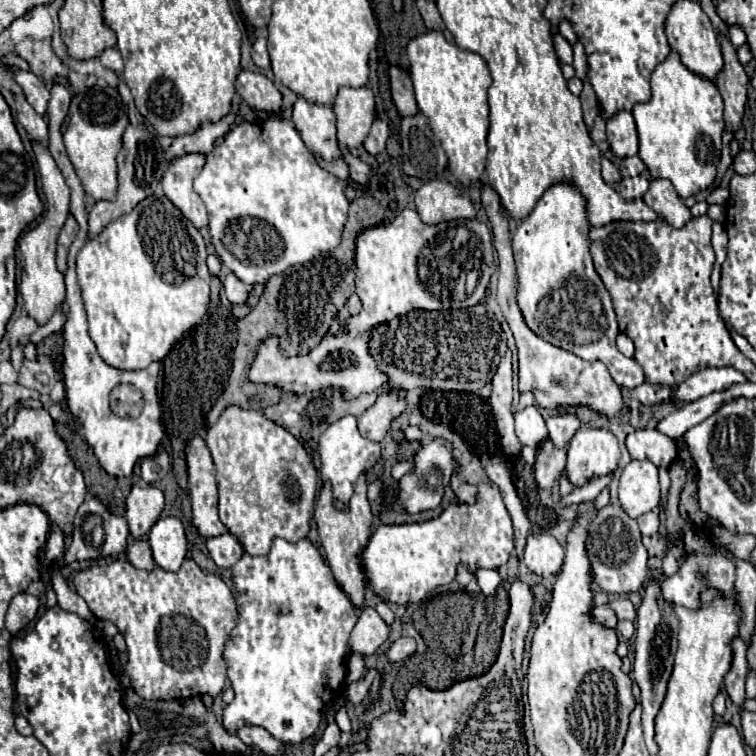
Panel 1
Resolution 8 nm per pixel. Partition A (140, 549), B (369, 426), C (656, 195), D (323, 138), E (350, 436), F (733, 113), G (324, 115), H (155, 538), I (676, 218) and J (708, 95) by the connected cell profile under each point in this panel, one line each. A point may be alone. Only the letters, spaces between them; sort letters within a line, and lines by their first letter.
A
B
C I
D G
E
F
H
J

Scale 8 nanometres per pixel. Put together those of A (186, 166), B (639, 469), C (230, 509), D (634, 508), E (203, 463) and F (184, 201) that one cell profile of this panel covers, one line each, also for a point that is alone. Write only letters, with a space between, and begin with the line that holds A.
A F
B D
C
E

